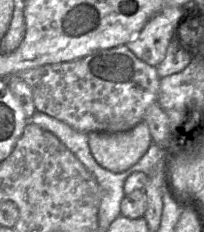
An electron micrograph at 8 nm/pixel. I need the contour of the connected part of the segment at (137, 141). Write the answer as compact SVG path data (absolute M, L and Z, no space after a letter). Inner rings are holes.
M144 120L124 132L88 133L88 146L93 158L102 168L114 173L123 172L136 164L151 143Z

